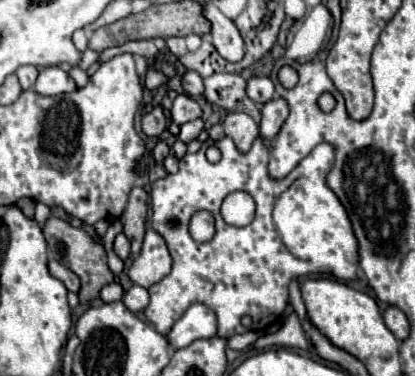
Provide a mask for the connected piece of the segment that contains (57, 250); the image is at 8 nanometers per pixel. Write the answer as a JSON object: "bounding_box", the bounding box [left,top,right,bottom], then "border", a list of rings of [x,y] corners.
{"bounding_box":[44,216,114,302],"border":[[[50,216],[44,224],[44,236],[46,236],[46,242],[48,242],[48,256],[58,260],[60,264],[68,266],[74,274],[80,276],[80,280],[82,280],[82,288],[80,288],[80,294],[78,294],[80,302],[94,300],[100,294],[102,286],[106,286],[114,280],[114,274],[110,272],[110,268],[106,264],[104,246],[92,242],[92,238],[82,228],[74,228],[70,222]]]}

